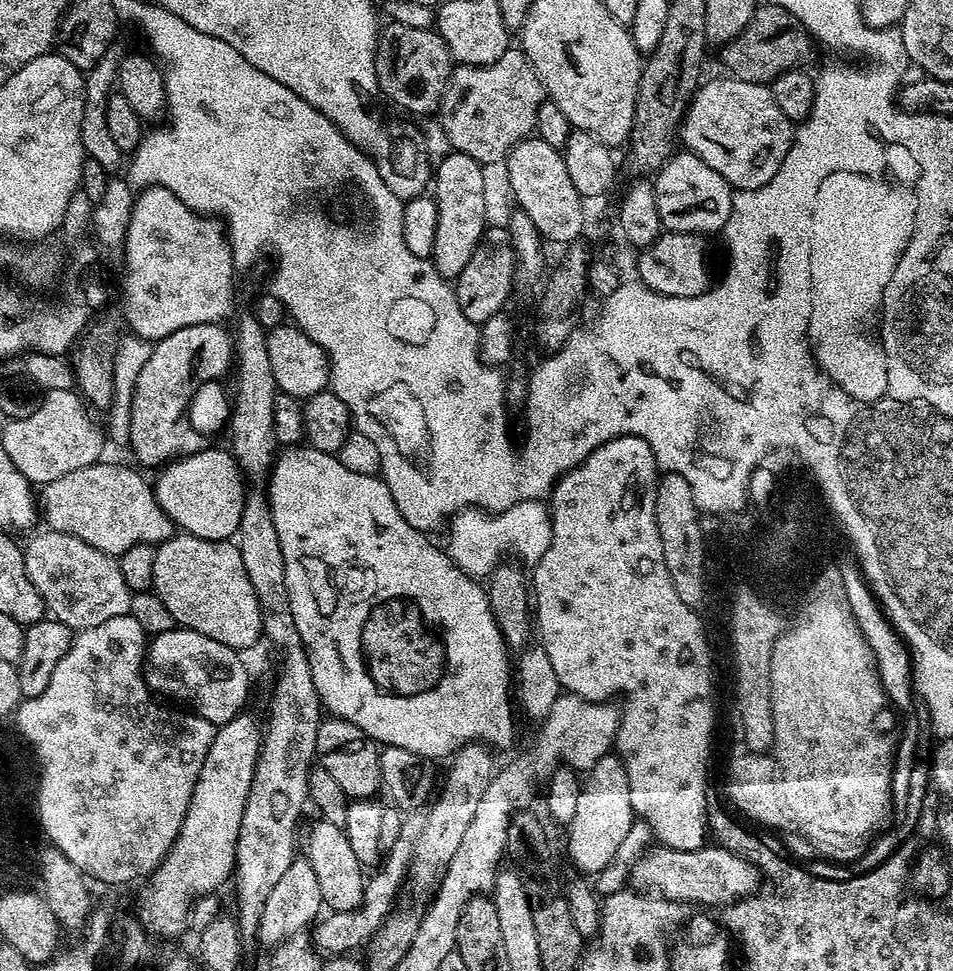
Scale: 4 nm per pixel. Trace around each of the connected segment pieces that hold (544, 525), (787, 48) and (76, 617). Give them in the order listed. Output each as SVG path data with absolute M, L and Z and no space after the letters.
M543 499L522 500L505 512L489 514L483 508L462 508L447 521L446 551L452 561L473 578L488 578L507 552L517 552L525 565L534 566L550 550L552 514Z
M774 2L761 3L750 22L733 40L719 49L720 60L728 67L729 77L742 82L771 85L778 74L788 72L791 68L807 65L812 56L814 41L803 28L798 18Z
M43 530L23 545L26 574L40 594L53 620L73 630L102 626L110 618L129 615L133 592L122 578L119 563L102 550L65 532Z

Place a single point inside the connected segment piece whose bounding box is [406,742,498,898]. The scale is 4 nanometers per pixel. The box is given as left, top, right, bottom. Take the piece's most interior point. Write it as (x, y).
(472, 769)

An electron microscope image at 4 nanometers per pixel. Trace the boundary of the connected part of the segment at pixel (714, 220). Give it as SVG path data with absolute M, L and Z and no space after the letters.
M680 150L669 156L655 173L654 187L660 222L667 231L703 233L704 228L719 229L732 213L732 185L693 152Z

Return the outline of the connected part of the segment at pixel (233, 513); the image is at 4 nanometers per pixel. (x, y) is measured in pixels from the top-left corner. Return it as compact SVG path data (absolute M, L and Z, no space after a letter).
M205 447L161 467L154 491L164 513L177 529L207 540L227 540L237 535L246 493L245 477L231 451Z

